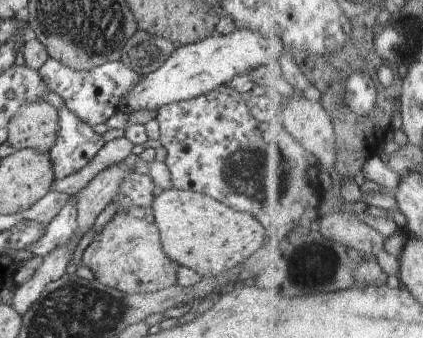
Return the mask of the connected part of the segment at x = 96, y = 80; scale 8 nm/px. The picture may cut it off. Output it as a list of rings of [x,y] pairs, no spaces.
[[[48,58],[39,70],[45,83],[51,91],[57,93],[82,122],[97,125],[105,123],[109,117],[118,111],[120,99],[139,80],[141,75],[133,71],[123,60],[104,63],[90,70],[74,70],[68,64],[63,65],[59,60]]]

